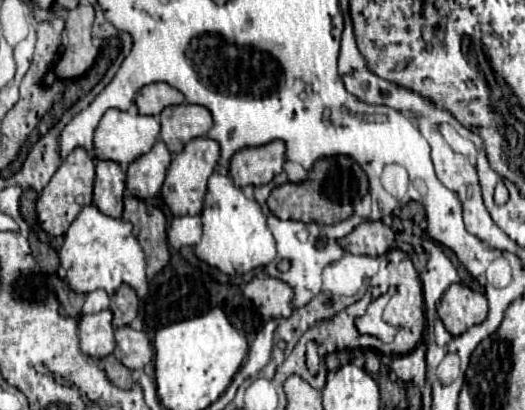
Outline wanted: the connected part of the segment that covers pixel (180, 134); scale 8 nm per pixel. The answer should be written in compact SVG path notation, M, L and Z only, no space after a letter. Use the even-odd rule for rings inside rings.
M172 105L160 115L160 139L166 143L172 155L180 153L184 143L196 137L204 137L212 127L212 115L200 105Z

